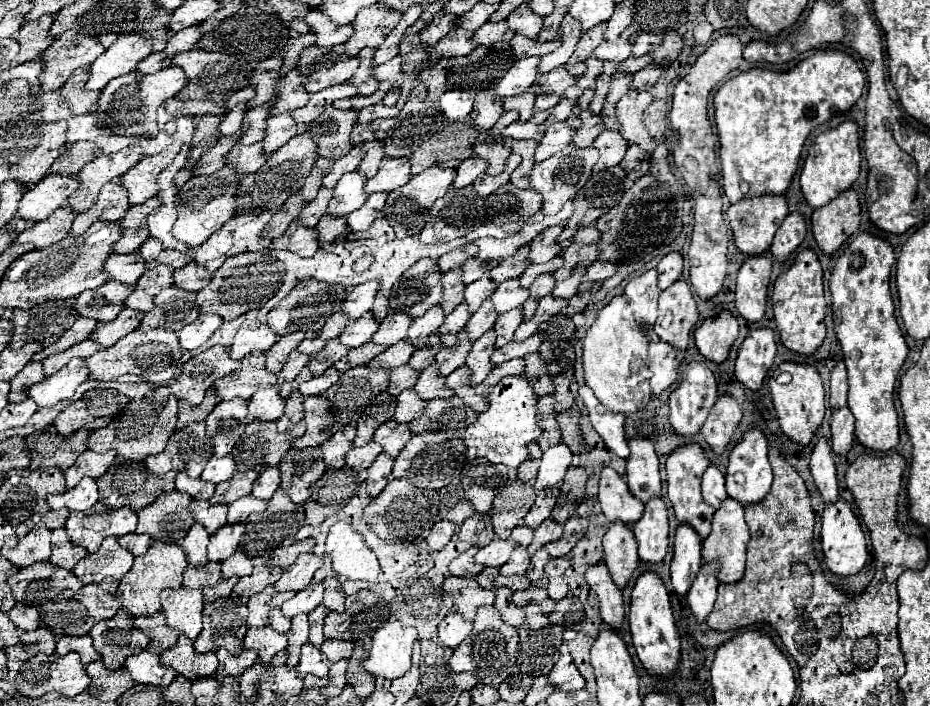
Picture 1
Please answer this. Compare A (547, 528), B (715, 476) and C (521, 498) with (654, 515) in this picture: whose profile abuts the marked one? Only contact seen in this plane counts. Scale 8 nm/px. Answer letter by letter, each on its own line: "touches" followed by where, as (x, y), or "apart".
A: apart
B: apart
C: apart

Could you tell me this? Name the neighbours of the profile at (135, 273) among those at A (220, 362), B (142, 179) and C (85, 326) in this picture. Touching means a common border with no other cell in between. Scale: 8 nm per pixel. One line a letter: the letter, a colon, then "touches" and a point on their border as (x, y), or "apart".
A: apart
B: apart
C: apart

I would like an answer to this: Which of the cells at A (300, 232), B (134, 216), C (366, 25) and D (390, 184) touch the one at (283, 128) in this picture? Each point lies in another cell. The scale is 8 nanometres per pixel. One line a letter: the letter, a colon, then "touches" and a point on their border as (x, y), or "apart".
A: apart
B: apart
C: apart
D: apart

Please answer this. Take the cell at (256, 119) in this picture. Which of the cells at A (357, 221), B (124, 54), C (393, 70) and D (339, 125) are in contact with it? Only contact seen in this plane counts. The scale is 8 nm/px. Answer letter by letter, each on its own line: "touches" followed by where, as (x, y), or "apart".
A: apart
B: apart
C: apart
D: apart

